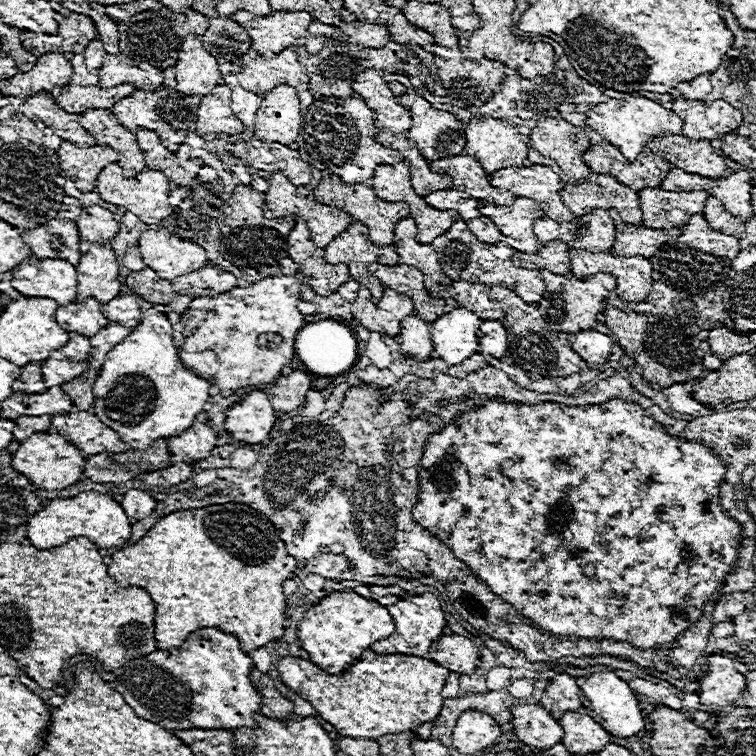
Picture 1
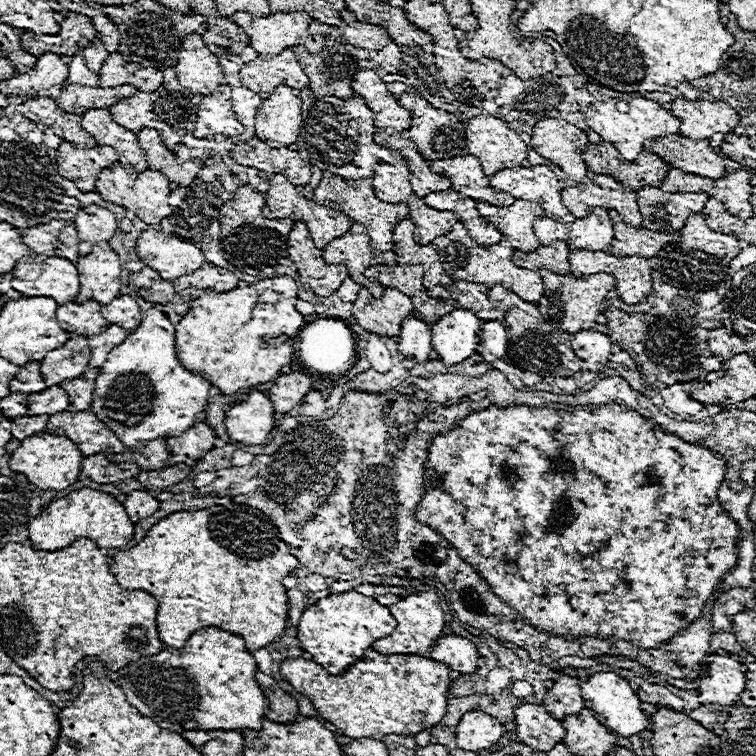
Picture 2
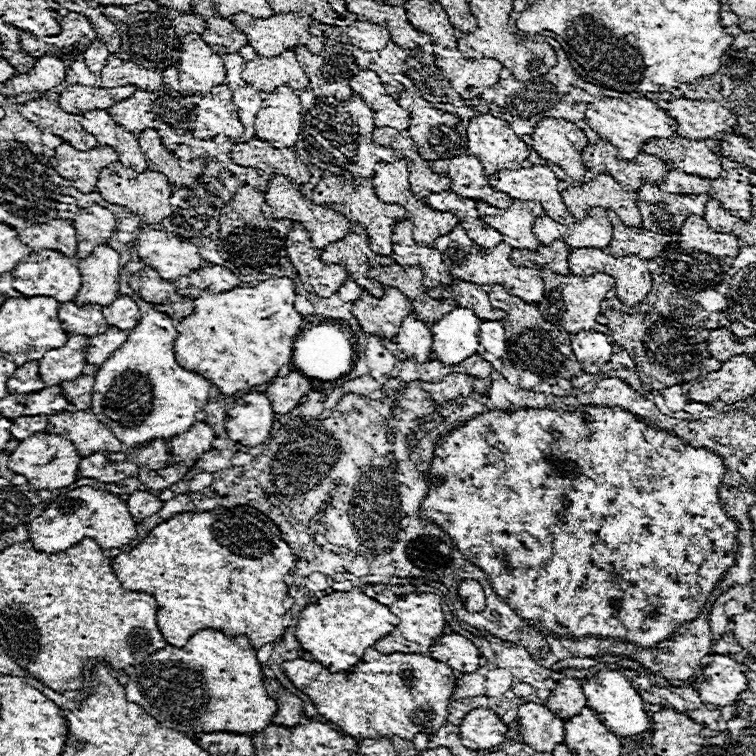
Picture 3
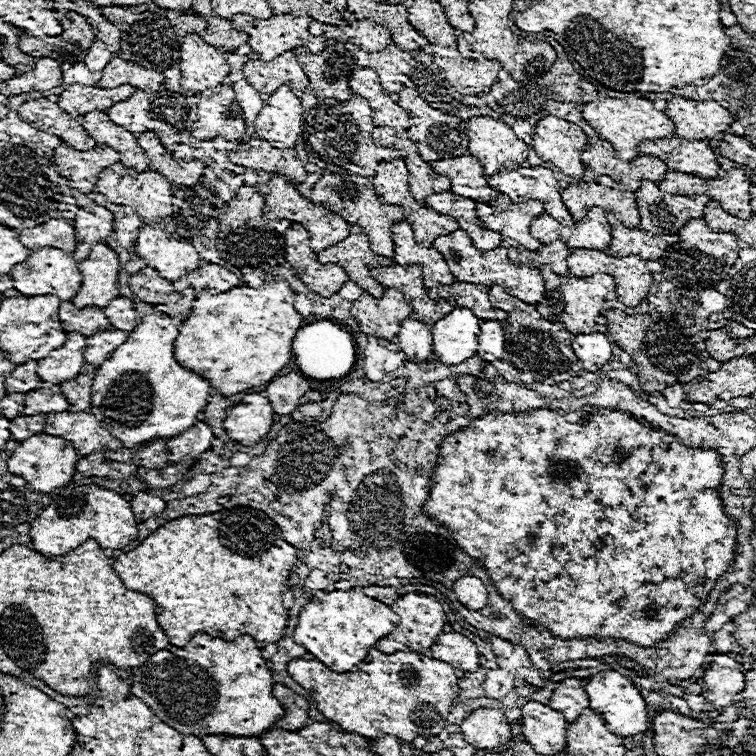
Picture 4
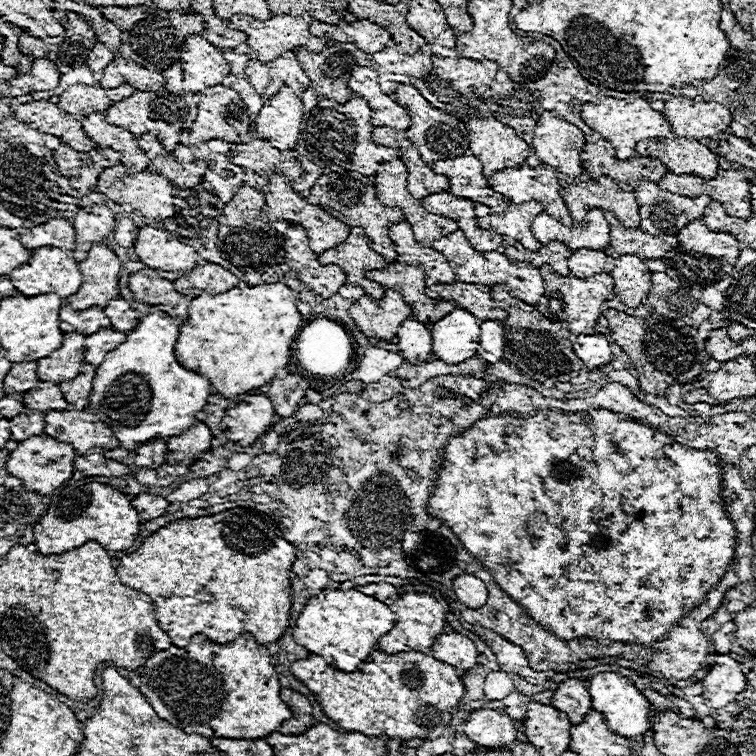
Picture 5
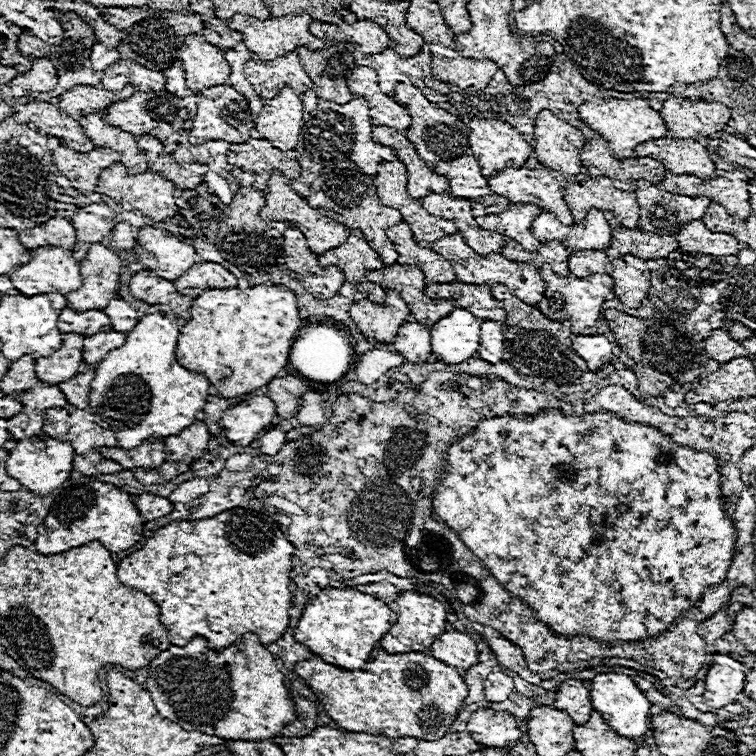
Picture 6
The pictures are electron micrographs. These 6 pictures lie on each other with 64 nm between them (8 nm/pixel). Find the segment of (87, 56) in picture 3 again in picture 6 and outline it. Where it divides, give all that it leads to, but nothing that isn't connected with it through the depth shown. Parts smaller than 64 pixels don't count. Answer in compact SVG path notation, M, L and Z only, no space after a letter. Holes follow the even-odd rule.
M96 44L96 46L94 46L94 54L92 54L92 58L90 58L90 64L92 64L92 70L102 72L104 68L108 68L108 66L110 66L112 62L116 62L116 60L120 60L120 56L118 56L116 50L108 50L108 48L104 48L102 44Z

